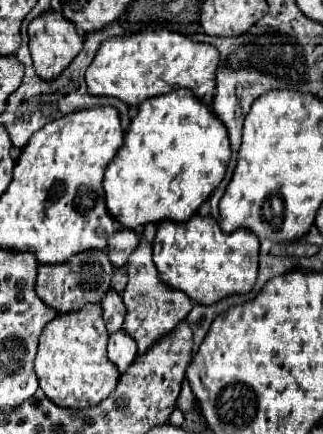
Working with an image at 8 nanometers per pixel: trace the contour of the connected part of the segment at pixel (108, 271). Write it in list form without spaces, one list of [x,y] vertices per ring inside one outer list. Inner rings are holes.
[[[86,250],[82,254],[74,254],[70,262],[62,262],[62,266],[38,266],[36,292],[38,296],[58,312],[80,310],[88,302],[100,302],[104,294],[110,290],[110,278],[114,276],[114,266],[108,262],[106,250]]]

